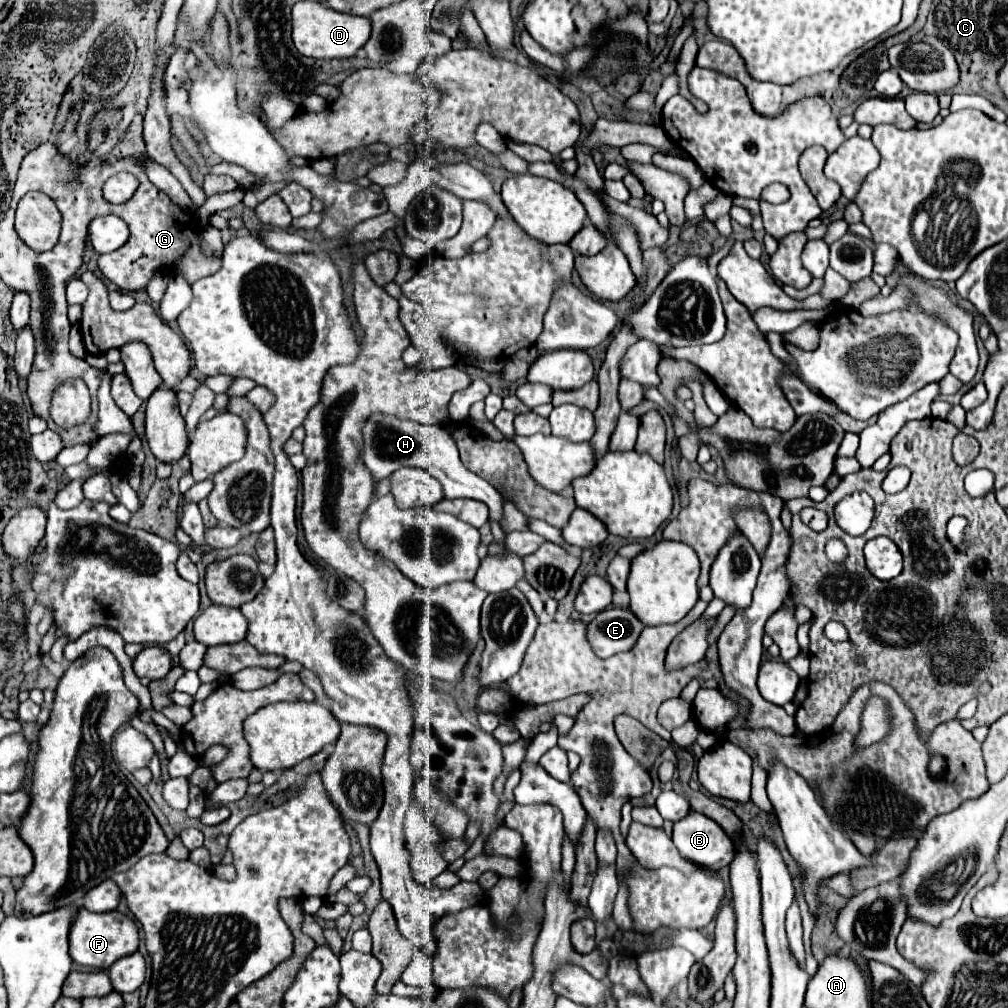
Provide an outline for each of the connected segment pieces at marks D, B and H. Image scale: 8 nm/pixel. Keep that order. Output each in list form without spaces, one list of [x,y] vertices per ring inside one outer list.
[[[299,1],[293,5],[293,43],[299,53],[315,59],[353,57],[365,45],[371,33],[371,21],[359,15],[333,11],[317,1]]]
[[[697,811],[673,825],[673,843],[681,857],[715,871],[729,865],[735,853],[731,837],[713,819]]]
[[[373,415],[365,423],[363,437],[365,437],[363,461],[365,461],[365,465],[371,471],[375,481],[381,481],[383,477],[391,475],[399,467],[407,467],[407,465],[409,467],[423,467],[441,483],[443,495],[447,499],[467,497],[467,499],[483,501],[489,507],[489,515],[495,521],[501,519],[501,495],[497,493],[497,489],[489,481],[481,479],[479,475],[471,473],[465,465],[461,465],[457,443],[445,427],[421,425],[421,423],[413,423],[413,421],[401,421],[395,417]]]

